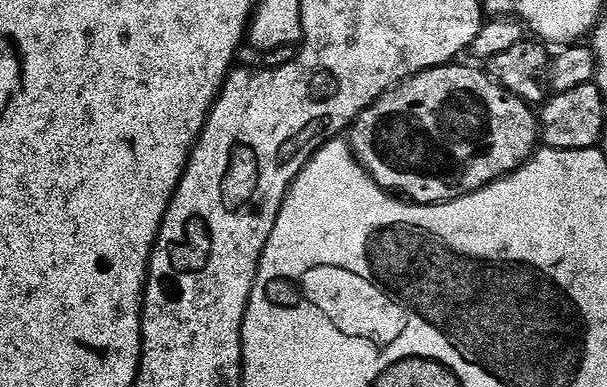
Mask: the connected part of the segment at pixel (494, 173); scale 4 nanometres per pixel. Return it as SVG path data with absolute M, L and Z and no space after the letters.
M452 62L443 64L440 68L427 68L424 72L410 76L402 84L396 84L380 100L376 100L374 104L367 107L349 129L349 143L351 151L355 153L356 160L367 169L369 175L382 188L386 188L392 194L402 194L412 204L444 204L446 200L458 200L461 196L467 196L471 192L479 191L480 188L486 188L487 185L503 179L504 176L510 176L511 173L527 163L540 143L539 118L532 105L517 98L508 88L502 88L482 67L479 67L480 69L470 68L467 64L459 63Z

